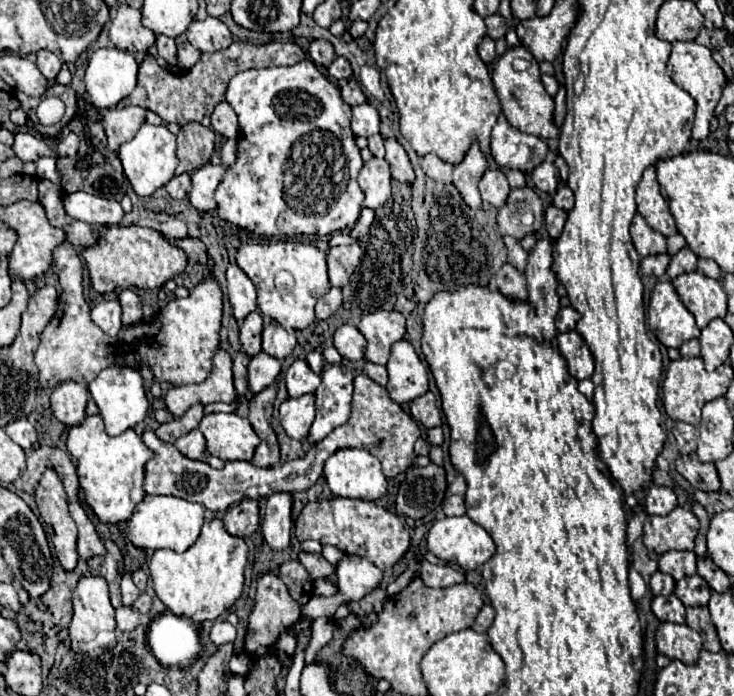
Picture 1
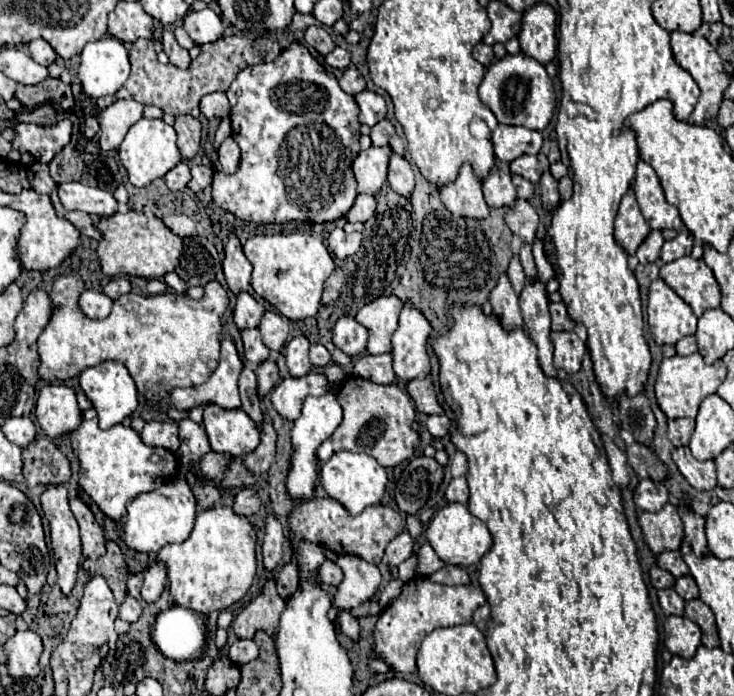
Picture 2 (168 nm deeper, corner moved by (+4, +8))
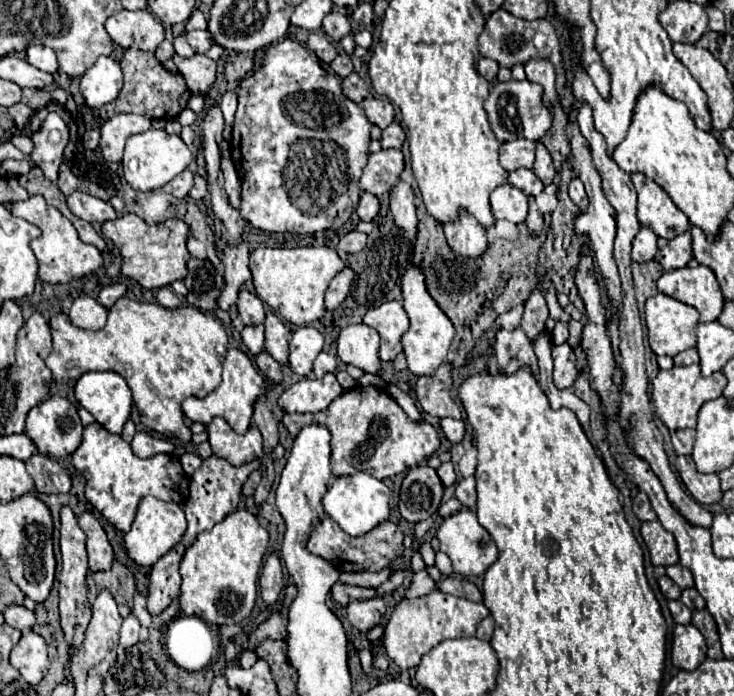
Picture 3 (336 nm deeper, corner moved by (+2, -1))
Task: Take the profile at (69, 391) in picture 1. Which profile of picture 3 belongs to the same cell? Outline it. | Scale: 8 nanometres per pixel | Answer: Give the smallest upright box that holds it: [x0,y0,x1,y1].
[24,395,82,457]

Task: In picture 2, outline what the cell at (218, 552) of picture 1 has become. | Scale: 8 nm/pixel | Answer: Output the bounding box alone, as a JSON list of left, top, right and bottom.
[158,506,256,614]

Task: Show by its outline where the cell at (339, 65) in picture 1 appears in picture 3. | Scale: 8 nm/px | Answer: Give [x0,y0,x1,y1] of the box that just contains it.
[330,53,352,79]

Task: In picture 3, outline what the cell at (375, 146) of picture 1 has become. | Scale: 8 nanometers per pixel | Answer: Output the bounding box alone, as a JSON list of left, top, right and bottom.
[380,123,404,149]

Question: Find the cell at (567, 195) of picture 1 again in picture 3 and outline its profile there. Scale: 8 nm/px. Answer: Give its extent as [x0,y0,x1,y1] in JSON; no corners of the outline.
[568,179,588,209]

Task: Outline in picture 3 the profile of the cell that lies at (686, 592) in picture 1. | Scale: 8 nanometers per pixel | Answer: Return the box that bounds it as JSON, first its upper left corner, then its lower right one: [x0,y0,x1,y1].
[680,589,706,611]

